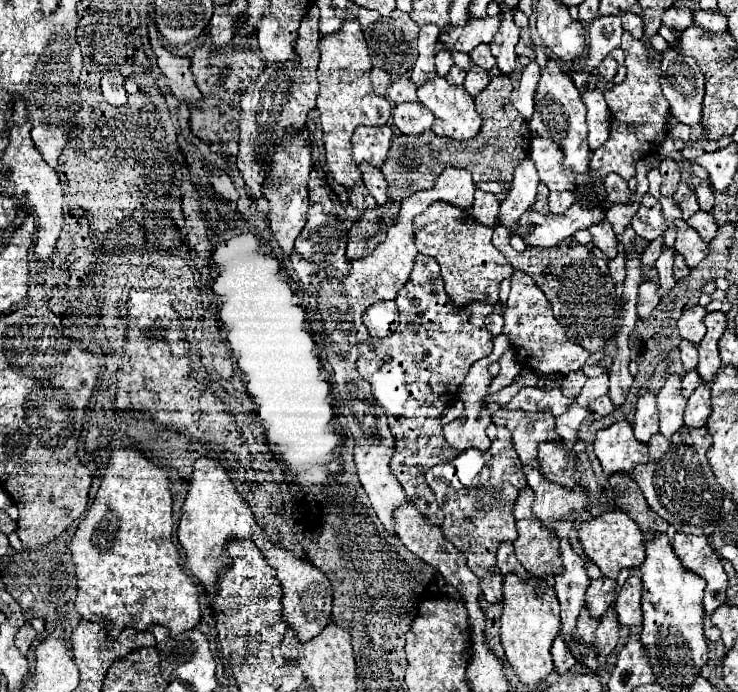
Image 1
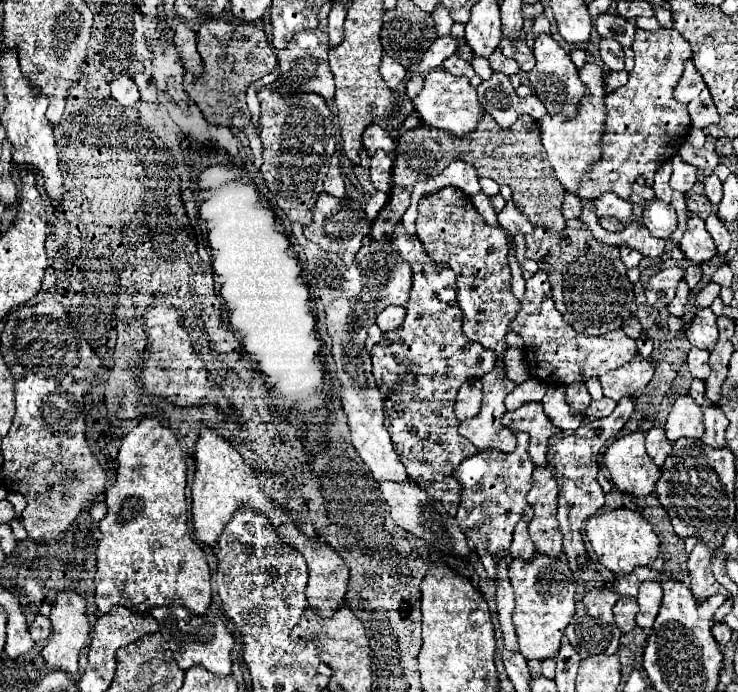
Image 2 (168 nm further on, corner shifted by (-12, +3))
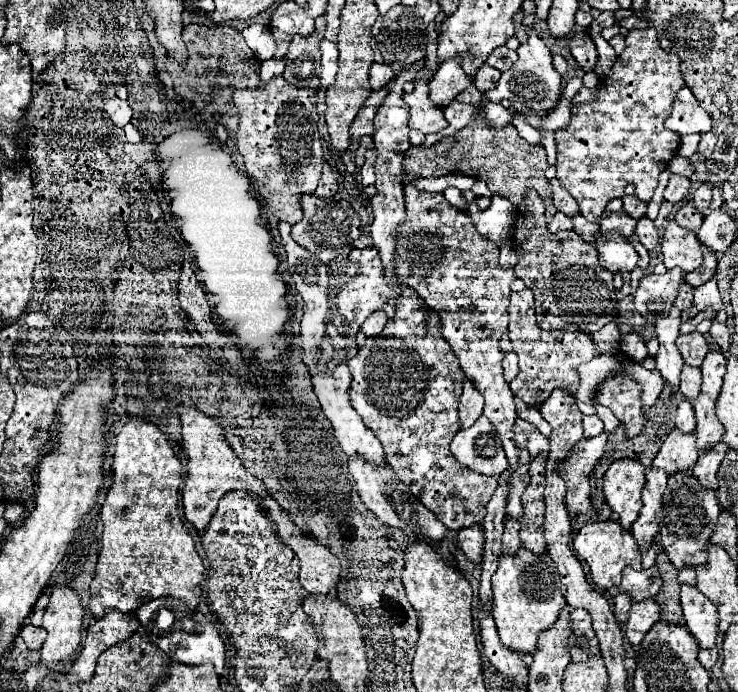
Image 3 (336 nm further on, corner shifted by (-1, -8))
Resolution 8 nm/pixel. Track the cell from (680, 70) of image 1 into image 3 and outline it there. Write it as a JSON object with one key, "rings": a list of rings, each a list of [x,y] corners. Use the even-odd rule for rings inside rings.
{"rings":[[[683,87],[673,101],[673,113],[665,119],[665,127],[681,135],[705,133],[711,131],[711,117],[699,107],[691,91]]]}

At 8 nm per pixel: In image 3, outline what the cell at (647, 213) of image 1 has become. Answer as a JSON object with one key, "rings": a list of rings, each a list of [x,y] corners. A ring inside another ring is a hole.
{"rings":[[[641,217],[641,219],[637,221],[635,233],[639,235],[639,239],[641,239],[641,243],[643,243],[643,247],[645,247],[647,251],[653,251],[653,249],[659,245],[659,241],[661,241],[659,231],[657,231],[657,227],[653,225],[653,221],[651,221],[649,217]]]}

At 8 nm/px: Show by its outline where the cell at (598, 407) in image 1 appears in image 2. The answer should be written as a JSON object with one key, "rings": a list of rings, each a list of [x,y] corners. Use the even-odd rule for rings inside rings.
{"rings":[[[602,398],[598,402],[592,402],[586,410],[586,416],[590,420],[596,420],[596,418],[604,418],[604,416],[610,416],[616,408],[616,402],[614,400],[608,400],[608,398]]]}

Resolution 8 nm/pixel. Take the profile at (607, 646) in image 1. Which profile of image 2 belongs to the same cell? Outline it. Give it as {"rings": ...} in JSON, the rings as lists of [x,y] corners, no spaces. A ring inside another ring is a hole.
{"rings":[[[626,596],[626,598],[620,598],[616,602],[616,606],[614,606],[614,618],[616,618],[616,624],[622,630],[622,634],[630,632],[636,626],[636,622],[634,622],[636,612],[638,612],[638,604],[636,604],[634,598]]]}

